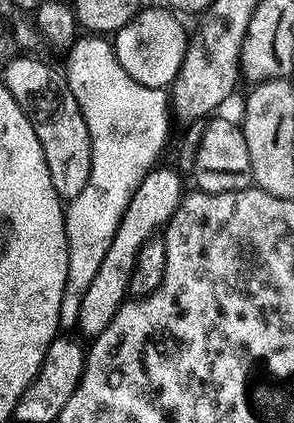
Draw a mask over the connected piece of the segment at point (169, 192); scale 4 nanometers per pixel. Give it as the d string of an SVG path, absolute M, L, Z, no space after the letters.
M173 167L170 168L149 171L138 180L138 189L132 194L120 218L116 234L108 246L108 254L104 254L104 262L100 262L96 278L92 278L92 286L84 288L84 298L77 301L78 328L87 338L100 335L118 313L118 307L126 303L130 275L134 272L134 263L138 260L138 251L141 250L142 243L153 234L154 228L161 229L169 224L170 215L178 208L178 202L184 195L183 177Z

